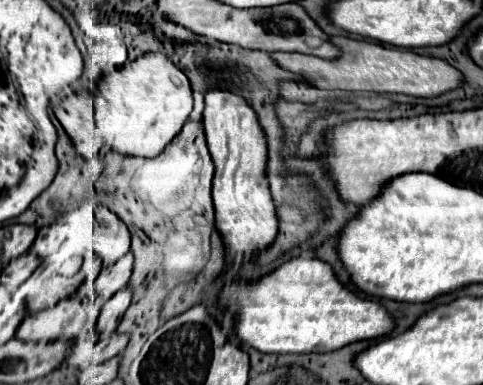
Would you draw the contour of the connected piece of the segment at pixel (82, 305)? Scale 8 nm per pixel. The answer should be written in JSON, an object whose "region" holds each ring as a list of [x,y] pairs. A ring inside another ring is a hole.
{"region":[[[66,298],[52,308],[26,316],[16,330],[16,338],[22,342],[74,340],[80,334],[80,328],[86,324],[86,320],[86,300]]]}

